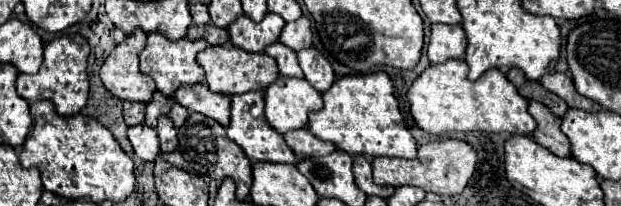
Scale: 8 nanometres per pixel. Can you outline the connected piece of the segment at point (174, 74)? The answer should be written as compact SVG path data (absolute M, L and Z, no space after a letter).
M151 32L151 34L147 34L147 46L139 54L141 70L143 70L143 74L149 74L155 80L159 92L171 96L181 84L203 82L205 74L203 74L203 68L197 64L197 52L201 52L205 46L207 46L207 42L203 42L203 40L189 40L189 38L169 40L167 36L163 36L159 32Z

